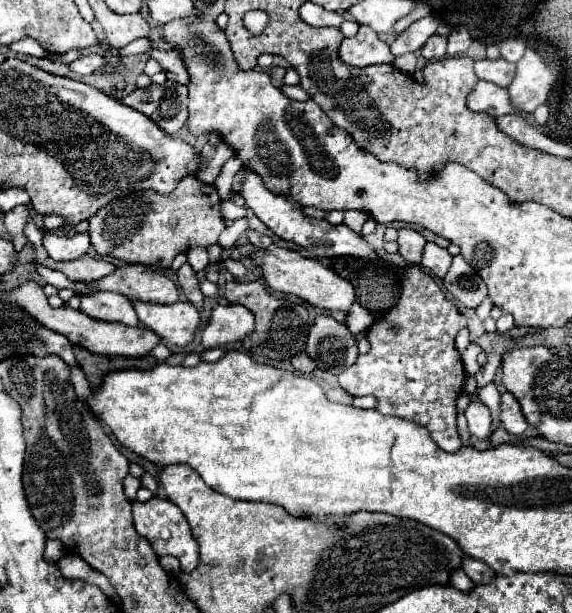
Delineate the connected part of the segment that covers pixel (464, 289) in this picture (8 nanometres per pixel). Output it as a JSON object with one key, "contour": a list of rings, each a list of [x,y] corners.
{"contour":[[[463,255],[453,257],[453,265],[443,277],[443,287],[453,299],[469,309],[479,307],[479,303],[487,297],[487,287],[483,279],[479,279],[475,269],[463,259]]]}

